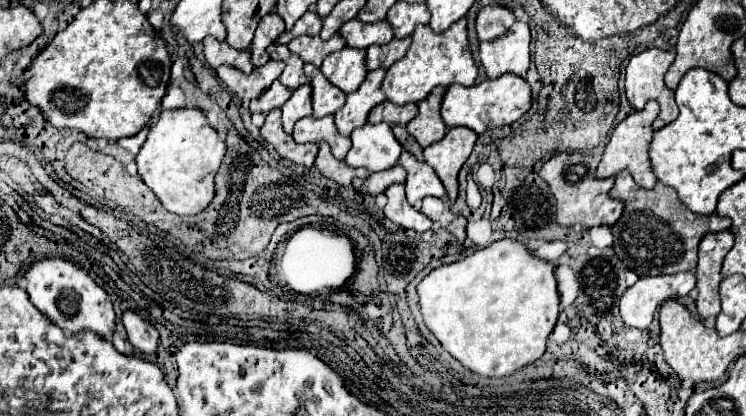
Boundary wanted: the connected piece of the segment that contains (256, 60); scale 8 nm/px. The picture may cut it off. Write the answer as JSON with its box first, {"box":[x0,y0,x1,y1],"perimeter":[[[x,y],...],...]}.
{"box":[250,14,284,68],"perimeter":[[[268,14],[266,18],[260,20],[258,28],[256,28],[256,34],[254,34],[254,40],[250,44],[250,54],[252,54],[252,64],[258,68],[258,66],[264,66],[270,56],[266,52],[266,48],[270,44],[276,42],[276,38],[284,32],[284,22],[276,16],[276,14]]]}

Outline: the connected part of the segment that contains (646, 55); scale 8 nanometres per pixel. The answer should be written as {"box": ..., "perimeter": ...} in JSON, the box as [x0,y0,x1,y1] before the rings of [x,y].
{"box":[624,48,678,130],"perimeter":[[[652,48],[652,50],[644,50],[636,56],[630,58],[628,66],[626,66],[626,80],[624,80],[624,86],[626,86],[626,98],[628,98],[628,104],[634,108],[634,110],[642,110],[650,100],[656,100],[660,104],[660,116],[656,118],[656,122],[652,124],[654,130],[660,130],[664,128],[666,124],[670,124],[676,116],[678,116],[678,106],[674,102],[674,92],[666,88],[664,84],[664,74],[668,72],[670,64],[674,62],[674,54],[672,52],[664,52],[664,50],[658,50],[658,48]]]}

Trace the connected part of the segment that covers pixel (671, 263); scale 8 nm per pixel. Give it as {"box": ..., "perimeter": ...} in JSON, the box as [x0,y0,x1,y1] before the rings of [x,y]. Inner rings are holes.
{"box":[610,172,730,276],"perimeter":[[[628,172],[616,176],[616,184],[610,190],[610,198],[624,202],[624,212],[620,220],[612,226],[614,232],[614,252],[628,266],[628,270],[638,276],[654,274],[678,274],[696,268],[696,252],[704,234],[722,232],[730,228],[730,218],[720,218],[716,214],[702,216],[690,212],[676,196],[674,188],[656,182],[652,190],[642,190],[634,184]]]}

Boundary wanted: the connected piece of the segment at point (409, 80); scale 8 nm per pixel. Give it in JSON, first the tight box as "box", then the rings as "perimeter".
{"box":[382,20,478,106],"perimeter":[[[466,20],[454,22],[448,30],[434,34],[428,26],[420,26],[414,30],[412,44],[402,60],[396,60],[382,82],[382,92],[386,94],[386,100],[390,100],[396,106],[404,106],[410,102],[424,100],[432,88],[436,86],[450,86],[450,84],[462,84],[472,86],[478,76],[478,68],[472,60],[470,48],[468,48],[468,36],[466,36]]]}

